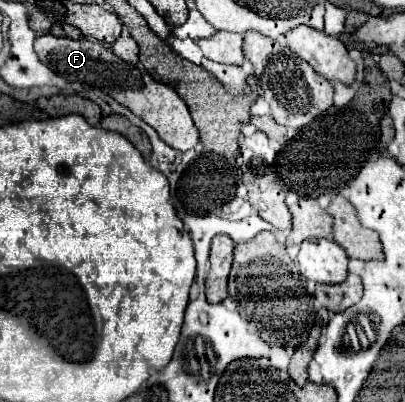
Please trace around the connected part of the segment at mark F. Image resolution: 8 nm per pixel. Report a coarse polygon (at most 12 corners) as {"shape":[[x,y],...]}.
{"shape":[[36,37],[40,61],[98,87],[170,147],[196,147],[184,99],[90,39]]}

